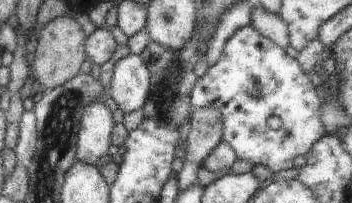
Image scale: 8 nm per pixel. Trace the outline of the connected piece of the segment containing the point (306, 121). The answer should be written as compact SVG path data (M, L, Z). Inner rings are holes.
M251 24L239 28L227 38L220 58L196 81L190 104L194 109L208 105L218 109L224 125L222 141L234 149L237 159L248 160L255 165L264 164L274 173L294 167L294 158L300 154L305 156L312 145L325 135L321 121L322 100L313 78L302 71L295 58L262 36ZM256 90L261 90L260 98L252 96Z

